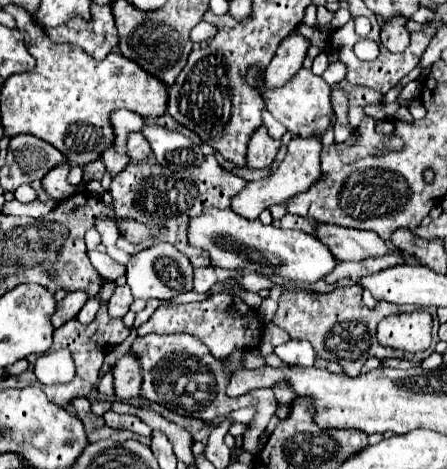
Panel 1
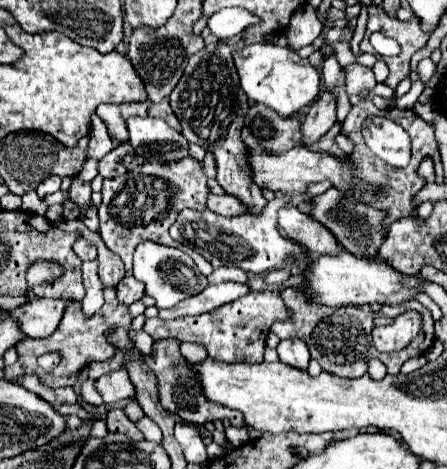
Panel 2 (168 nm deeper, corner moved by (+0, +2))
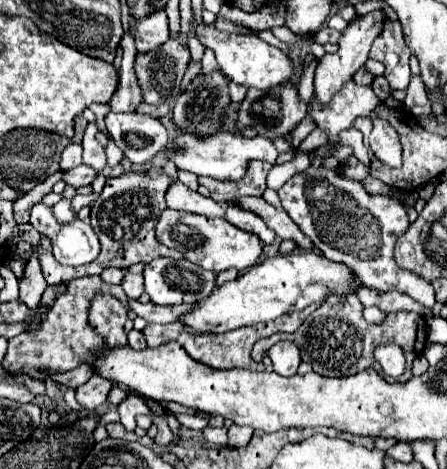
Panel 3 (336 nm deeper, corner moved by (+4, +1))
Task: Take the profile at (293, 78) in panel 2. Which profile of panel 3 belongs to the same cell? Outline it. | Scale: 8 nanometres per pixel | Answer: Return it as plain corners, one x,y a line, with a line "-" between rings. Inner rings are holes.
206,25
204,31
198,35
200,43
204,49
212,49
216,55
216,61
222,69
222,73
240,85
256,87
256,89
272,89
272,85
280,85
284,81
296,81
294,77
294,65
290,57
278,49
268,45
256,35
246,35
246,33
222,33
212,25

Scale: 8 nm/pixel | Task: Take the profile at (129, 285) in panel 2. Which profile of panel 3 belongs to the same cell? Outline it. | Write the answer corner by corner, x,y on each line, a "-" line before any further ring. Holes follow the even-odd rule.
126,273
124,281
122,281
122,289
126,291
126,295
130,299
138,299
144,293
144,277
134,275
134,273

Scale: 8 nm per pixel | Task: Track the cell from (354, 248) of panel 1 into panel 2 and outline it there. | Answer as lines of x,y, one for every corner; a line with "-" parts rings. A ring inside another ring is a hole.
282,208
278,212
278,226
286,232
288,238
296,240
312,254
342,254
344,246
336,240
336,236
318,220
308,216
298,208

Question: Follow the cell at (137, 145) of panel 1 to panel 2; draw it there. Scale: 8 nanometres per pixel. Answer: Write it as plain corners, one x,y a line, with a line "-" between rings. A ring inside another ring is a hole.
128,142
116,146
104,160
100,160
100,164
98,164
100,176
102,178
122,176
124,172
128,172
128,168
130,168
134,158
136,158
136,152
134,152
134,148

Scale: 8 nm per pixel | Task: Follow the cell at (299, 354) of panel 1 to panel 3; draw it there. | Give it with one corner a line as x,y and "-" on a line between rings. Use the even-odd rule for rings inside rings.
280,341
270,349
270,359
274,365
274,371
282,377
292,377
300,365
300,351
292,341

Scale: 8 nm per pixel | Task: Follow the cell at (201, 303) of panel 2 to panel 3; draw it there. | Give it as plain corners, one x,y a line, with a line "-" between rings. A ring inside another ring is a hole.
128,299
128,309
134,311
136,315
144,317
148,323
172,323
176,321
180,315
188,313
188,309
192,309
192,305
170,305
170,307
162,307
156,303
140,303
136,299

